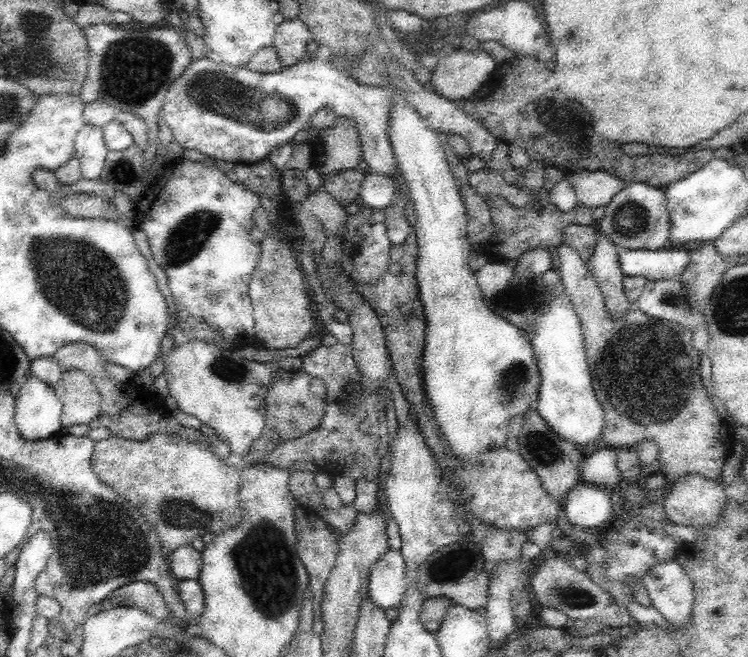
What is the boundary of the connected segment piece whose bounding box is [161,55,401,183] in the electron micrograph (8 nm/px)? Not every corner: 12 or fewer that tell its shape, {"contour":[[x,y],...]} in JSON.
{"contour":[[317,55],[278,73],[190,63],[162,122],[186,150],[254,163],[323,107],[400,183],[399,94]]}

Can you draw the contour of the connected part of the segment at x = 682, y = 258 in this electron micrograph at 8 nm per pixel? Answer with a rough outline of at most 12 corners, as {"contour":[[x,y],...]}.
{"contour":[[683,248],[624,250],[625,276],[678,278],[690,264]]}

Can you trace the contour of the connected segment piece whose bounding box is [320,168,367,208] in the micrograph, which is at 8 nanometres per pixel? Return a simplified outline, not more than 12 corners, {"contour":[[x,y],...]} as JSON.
{"contour":[[350,169],[322,176],[342,207],[359,198],[367,171]]}

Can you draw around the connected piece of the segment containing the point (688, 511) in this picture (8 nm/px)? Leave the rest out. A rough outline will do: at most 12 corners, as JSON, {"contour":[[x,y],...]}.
{"contour":[[684,474],[661,503],[666,521],[714,524],[727,505],[724,483]]}

